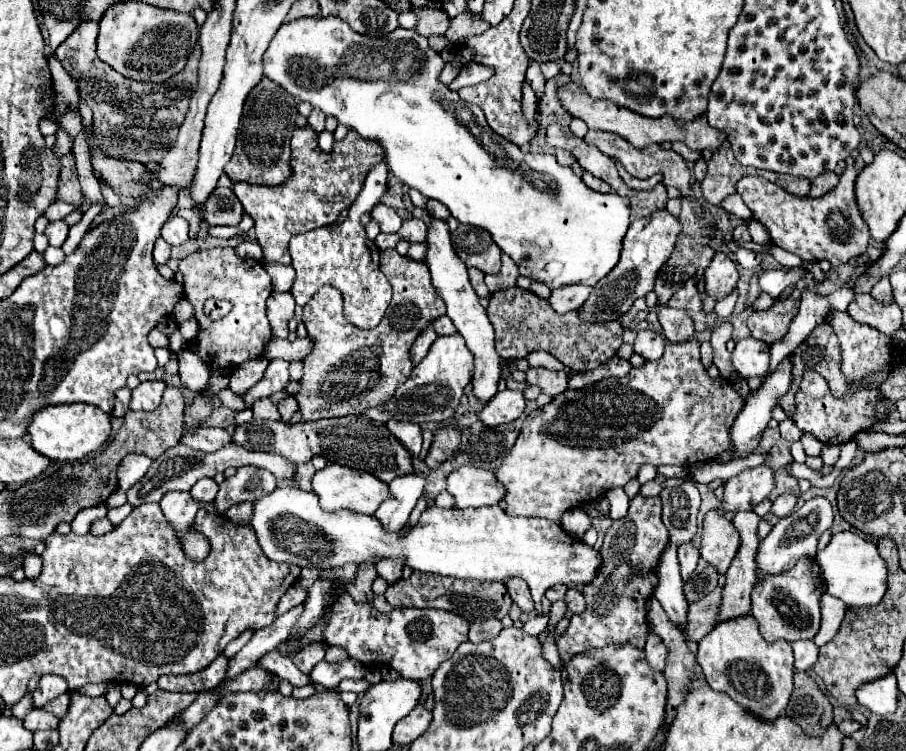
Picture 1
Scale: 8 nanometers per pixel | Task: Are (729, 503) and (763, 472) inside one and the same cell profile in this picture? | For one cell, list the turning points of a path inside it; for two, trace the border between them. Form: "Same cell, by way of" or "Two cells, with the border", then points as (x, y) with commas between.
Same cell, by way of (744, 490), (765, 474)

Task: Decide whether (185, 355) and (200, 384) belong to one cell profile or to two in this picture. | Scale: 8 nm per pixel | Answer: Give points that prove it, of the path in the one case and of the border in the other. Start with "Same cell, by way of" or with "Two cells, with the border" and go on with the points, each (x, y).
Same cell, by way of (192, 369)

